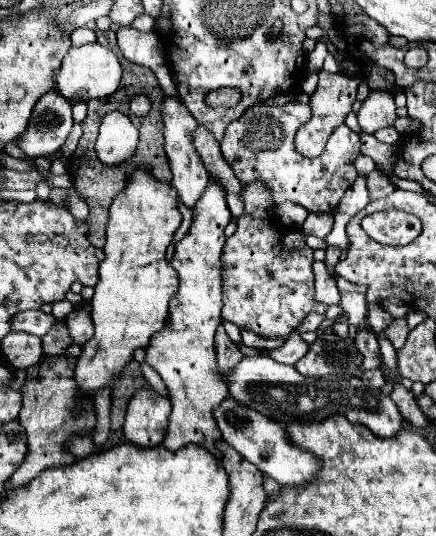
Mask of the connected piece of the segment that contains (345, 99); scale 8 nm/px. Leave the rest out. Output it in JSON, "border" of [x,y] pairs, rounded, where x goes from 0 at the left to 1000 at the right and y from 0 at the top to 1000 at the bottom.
{"border":[[[734,132],[734,151],[729,162],[720,170],[720,177],[711,181],[711,200],[716,200],[716,222],[706,229],[697,229],[683,241],[679,252],[679,282],[702,289],[702,293],[729,293],[743,274],[748,274],[748,259],[766,248],[766,237],[784,233],[794,215],[807,207],[807,196],[817,188],[817,170],[821,170],[821,147],[817,144],[798,144],[789,136],[748,136]]]}

